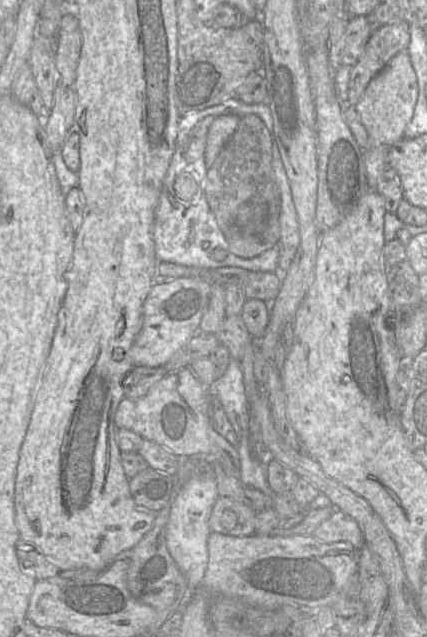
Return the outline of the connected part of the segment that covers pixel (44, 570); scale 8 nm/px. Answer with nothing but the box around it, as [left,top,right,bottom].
[16,541,69,581]

